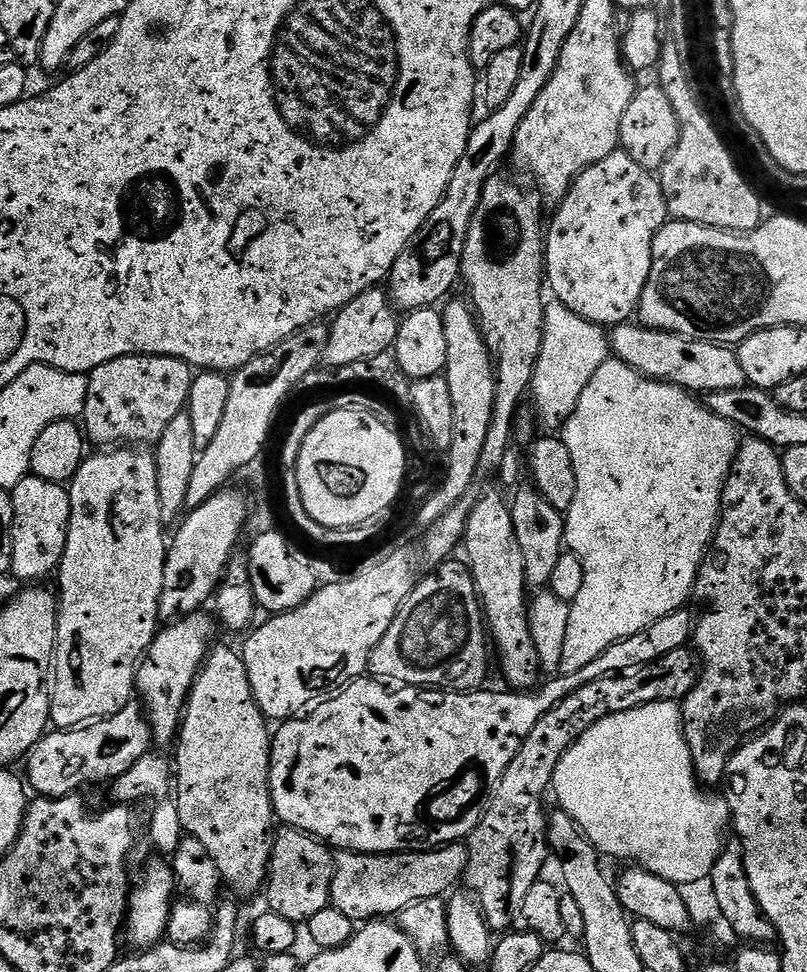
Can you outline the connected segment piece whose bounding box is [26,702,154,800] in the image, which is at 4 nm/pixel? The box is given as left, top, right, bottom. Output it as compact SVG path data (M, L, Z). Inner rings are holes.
M133 702L106 720L78 728L49 731L26 757L26 784L40 798L57 800L63 796L75 796L84 790L80 788L88 788L91 784L107 785L109 781L117 780L138 762L138 758L145 756L153 744L145 709Z

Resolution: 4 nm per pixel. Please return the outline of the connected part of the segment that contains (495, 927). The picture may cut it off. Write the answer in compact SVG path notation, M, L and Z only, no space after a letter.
M687 647L674 650L666 654L656 664L648 664L645 668L633 671L631 674L619 676L603 676L601 680L590 682L582 686L572 696L567 696L556 708L551 708L530 730L526 742L518 750L514 762L506 766L506 774L502 774L500 785L496 787L496 793L484 816L478 822L466 841L468 849L468 869L464 871L463 883L468 884L467 891L471 893L477 904L480 905L480 912L484 915L484 921L488 923L489 929L496 934L504 934L513 927L512 924L521 919L520 911L526 902L526 894L530 894L530 886L541 879L544 863L550 860L550 849L548 846L548 821L544 804L540 801L540 795L552 788L552 779L558 770L558 762L565 756L575 744L577 738L586 734L590 726L597 724L602 718L622 714L626 710L634 710L646 706L650 702L662 702L667 705L671 700L683 701L700 681L701 665L698 663L698 656L695 651Z

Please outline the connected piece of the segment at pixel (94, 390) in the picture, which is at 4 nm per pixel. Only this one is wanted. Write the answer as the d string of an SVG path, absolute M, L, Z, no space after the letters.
M123 356L87 373L88 393L82 427L87 439L101 449L113 446L152 446L166 434L166 426L188 407L194 369L169 356Z

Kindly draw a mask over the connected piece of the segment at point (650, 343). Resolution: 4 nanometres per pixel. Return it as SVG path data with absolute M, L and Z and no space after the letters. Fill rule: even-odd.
M636 322L615 325L610 332L610 348L615 359L626 362L651 380L676 384L693 394L700 392L730 392L745 387L744 371L739 355L731 347L707 344L673 336L670 332L656 332Z

